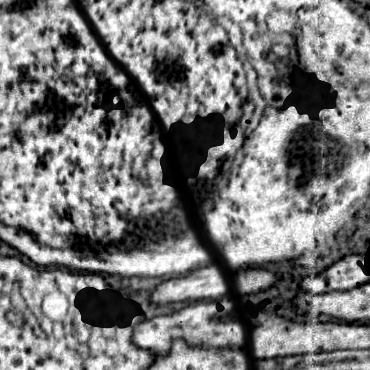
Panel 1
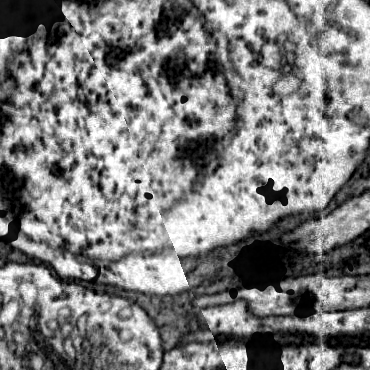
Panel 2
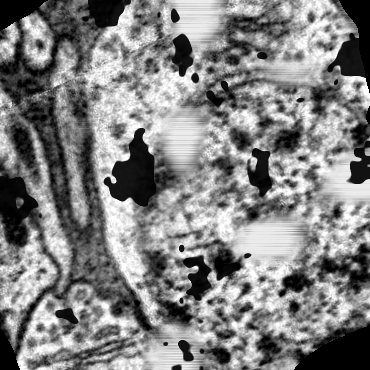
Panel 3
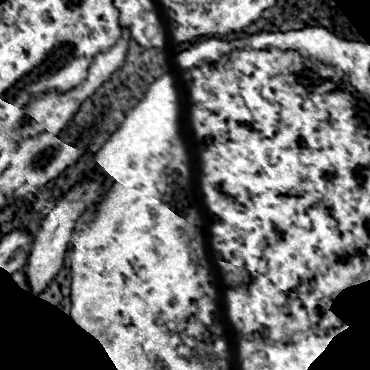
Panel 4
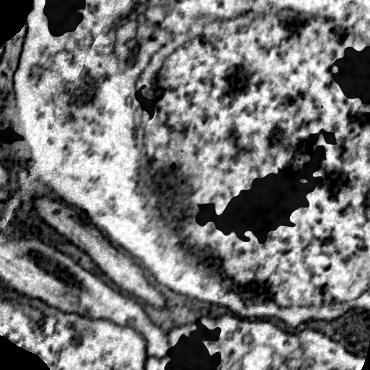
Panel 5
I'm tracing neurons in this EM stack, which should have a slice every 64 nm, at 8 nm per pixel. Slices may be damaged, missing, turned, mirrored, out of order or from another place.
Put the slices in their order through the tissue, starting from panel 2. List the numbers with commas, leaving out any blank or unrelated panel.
2, 4, 3, 5, 1

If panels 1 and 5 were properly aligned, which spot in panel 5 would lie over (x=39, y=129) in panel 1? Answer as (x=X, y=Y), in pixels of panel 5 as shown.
(x=349, y=209)

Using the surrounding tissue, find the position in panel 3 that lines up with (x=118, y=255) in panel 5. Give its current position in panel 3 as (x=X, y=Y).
(x=88, y=197)

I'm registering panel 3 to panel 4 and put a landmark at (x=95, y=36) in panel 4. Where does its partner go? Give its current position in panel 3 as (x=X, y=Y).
(x=35, y=262)

